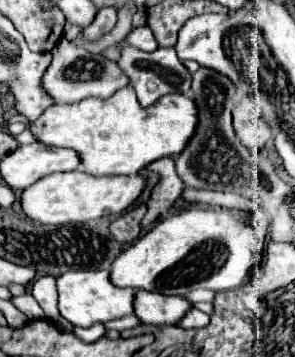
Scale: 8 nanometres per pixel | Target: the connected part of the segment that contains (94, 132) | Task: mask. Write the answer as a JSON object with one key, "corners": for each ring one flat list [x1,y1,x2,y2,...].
{"corners":[[131,85,115,91,109,99,89,97,71,105,49,107,29,129,37,141,49,147,69,147,81,153,81,169,93,175,135,175,149,163,179,155,199,123,197,103,183,93,163,95,143,109]]}

